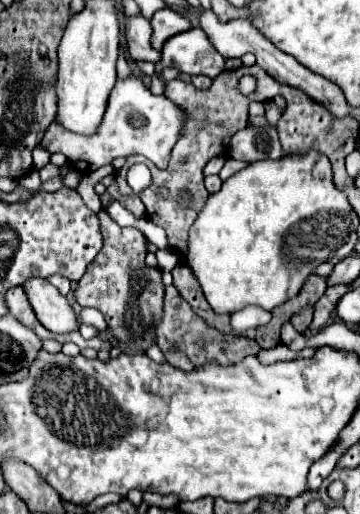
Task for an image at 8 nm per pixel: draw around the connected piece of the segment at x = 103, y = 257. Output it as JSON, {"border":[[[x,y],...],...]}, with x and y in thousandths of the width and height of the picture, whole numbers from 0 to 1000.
{"border":[[[272,412],[289,479],[267,498],[267,510],[244,518],[239,533],[222,541],[206,580],[217,591],[250,591],[272,599],[294,623],[333,623],[339,669],[350,669],[367,689],[406,689],[406,681],[433,669],[433,623],[450,619],[456,595],[456,553],[450,529],[411,521],[400,514],[406,498],[406,463],[378,444],[333,444],[294,412]]]}

